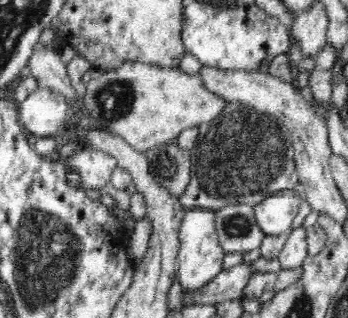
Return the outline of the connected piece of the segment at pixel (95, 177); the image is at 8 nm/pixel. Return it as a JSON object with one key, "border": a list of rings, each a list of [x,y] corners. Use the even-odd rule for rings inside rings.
{"border":[[[87,147],[78,149],[68,157],[64,164],[67,172],[78,172],[81,177],[80,187],[97,189],[110,183],[112,172],[117,167],[117,160],[108,153]]]}

